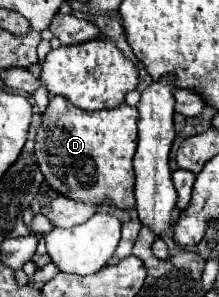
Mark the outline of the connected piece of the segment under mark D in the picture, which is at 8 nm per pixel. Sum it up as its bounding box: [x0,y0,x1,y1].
[35,97,139,209]

